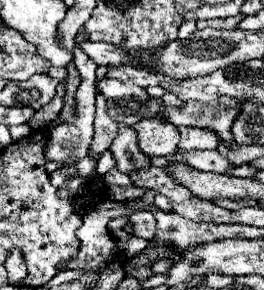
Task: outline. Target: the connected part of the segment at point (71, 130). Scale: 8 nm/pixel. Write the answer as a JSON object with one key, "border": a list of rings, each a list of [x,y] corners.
{"border":[[[80,28],[80,32],[74,38],[74,50],[72,50],[74,52],[74,64],[76,64],[76,68],[80,72],[80,78],[82,78],[82,82],[80,82],[80,86],[76,90],[74,118],[56,124],[50,130],[50,138],[48,138],[48,146],[46,146],[46,158],[50,162],[58,162],[60,168],[72,166],[74,162],[86,158],[90,142],[92,142],[92,134],[94,134],[94,102],[96,102],[94,90],[96,90],[96,68],[98,68],[98,64],[80,50],[80,44],[86,42],[86,40],[88,40],[88,34],[84,32],[84,28]]]}

